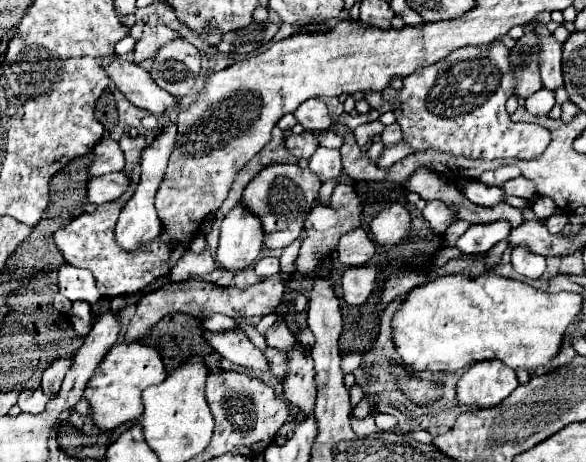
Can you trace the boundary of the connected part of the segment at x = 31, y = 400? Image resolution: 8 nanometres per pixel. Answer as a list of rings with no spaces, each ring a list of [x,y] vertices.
[[[34,389],[34,391],[22,391],[20,397],[18,397],[18,407],[26,413],[32,413],[32,415],[40,415],[44,413],[48,401],[52,399],[54,395],[44,395],[42,389]]]

